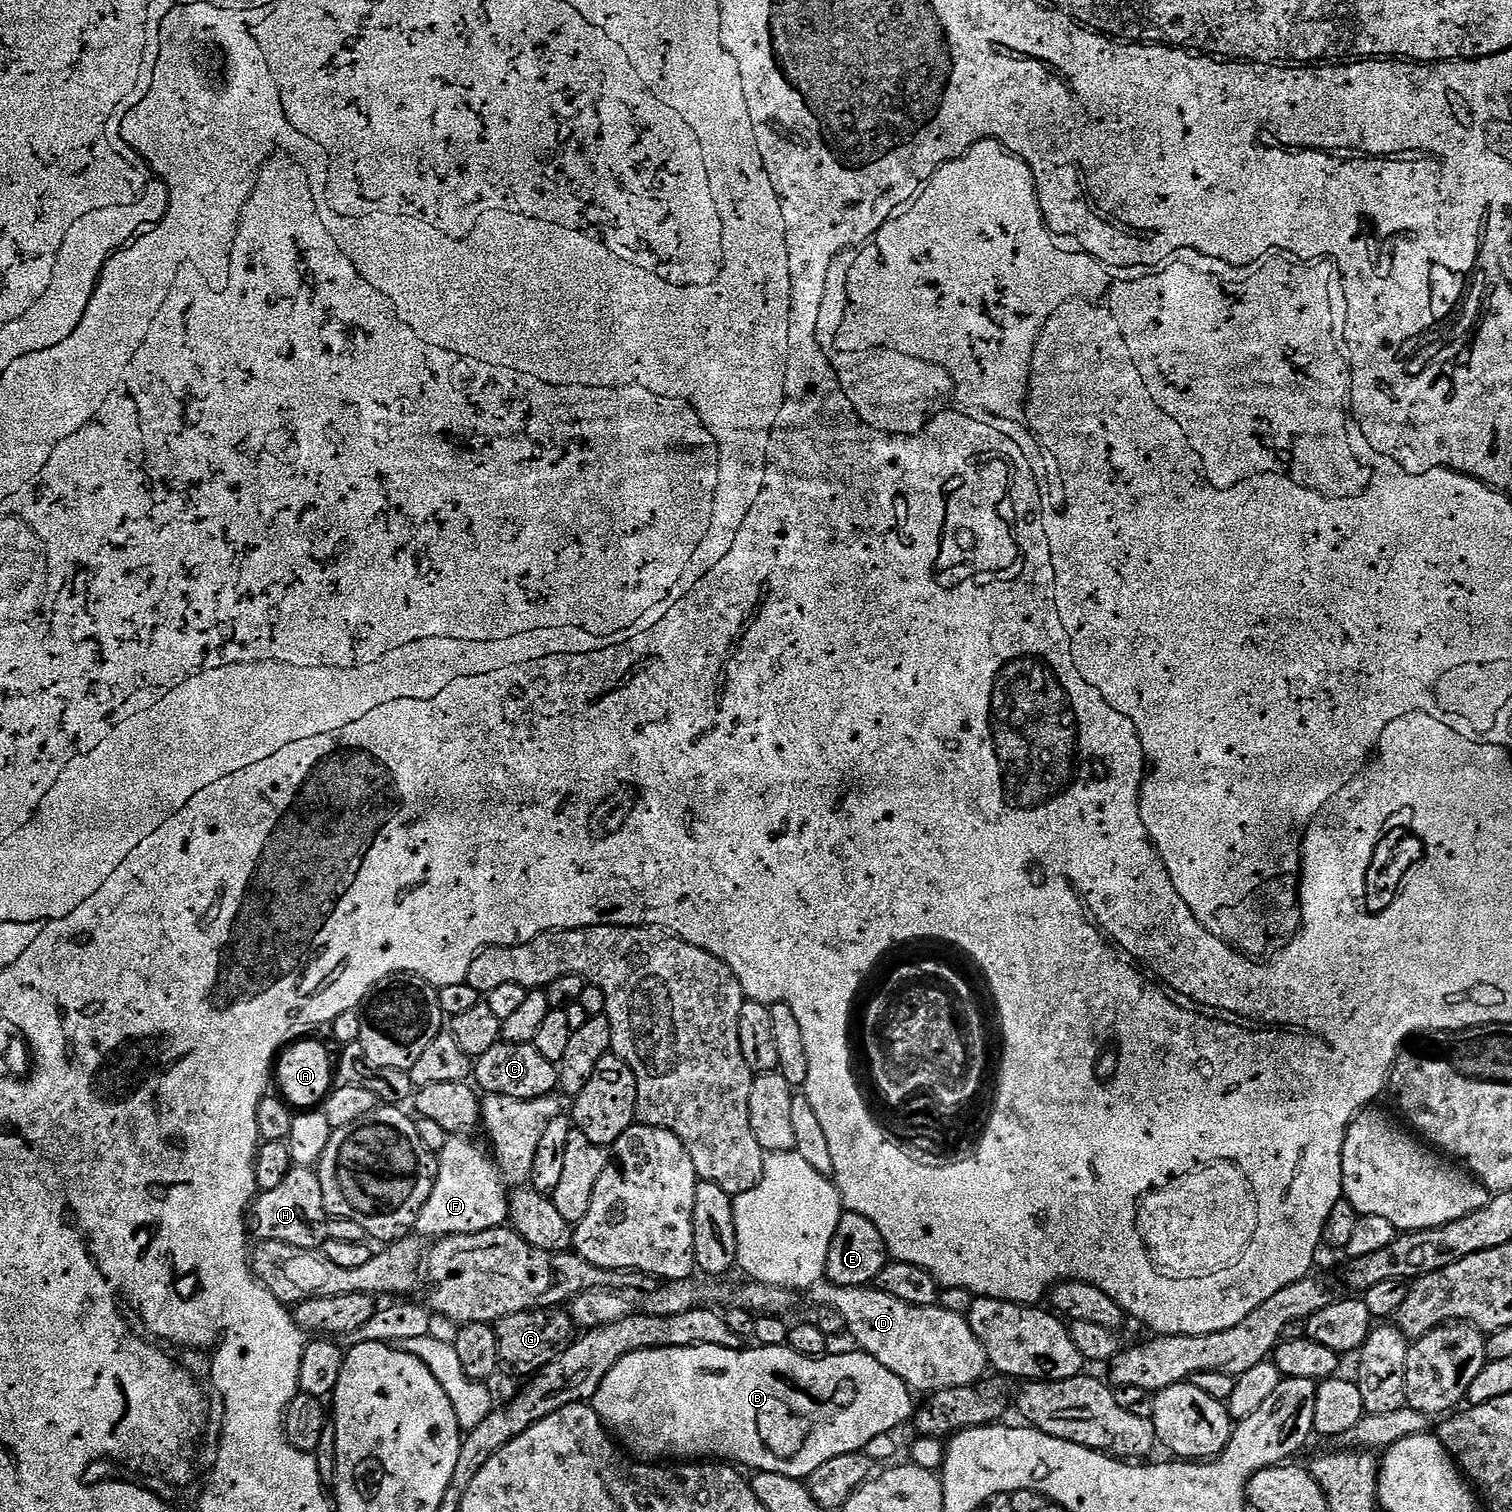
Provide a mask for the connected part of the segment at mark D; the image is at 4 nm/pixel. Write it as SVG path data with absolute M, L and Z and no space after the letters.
M821 1282L811 1289L813 1305L833 1308L846 1318L847 1335L857 1340L859 1347L886 1366L913 1393L931 1394L947 1388L970 1386L985 1379L990 1365L982 1342L974 1338L964 1316L939 1306L910 1306L902 1298L894 1298L872 1286L839 1288L837 1284Z

